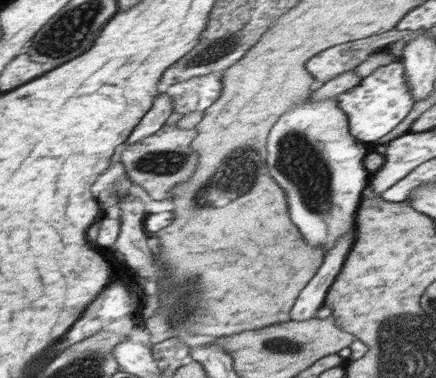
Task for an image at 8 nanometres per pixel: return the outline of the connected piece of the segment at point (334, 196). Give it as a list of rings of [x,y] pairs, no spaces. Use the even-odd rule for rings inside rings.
[[[312,96],[304,103],[294,105],[288,117],[272,129],[272,141],[268,141],[268,169],[272,169],[272,177],[284,189],[288,197],[288,209],[292,209],[292,221],[300,225],[300,233],[304,235],[306,243],[312,247],[326,247],[326,252],[332,250],[340,237],[354,227],[354,215],[362,199],[362,191],[368,183],[368,171],[364,169],[366,147],[352,137],[350,119],[340,109],[337,98],[324,99],[312,103]]]

